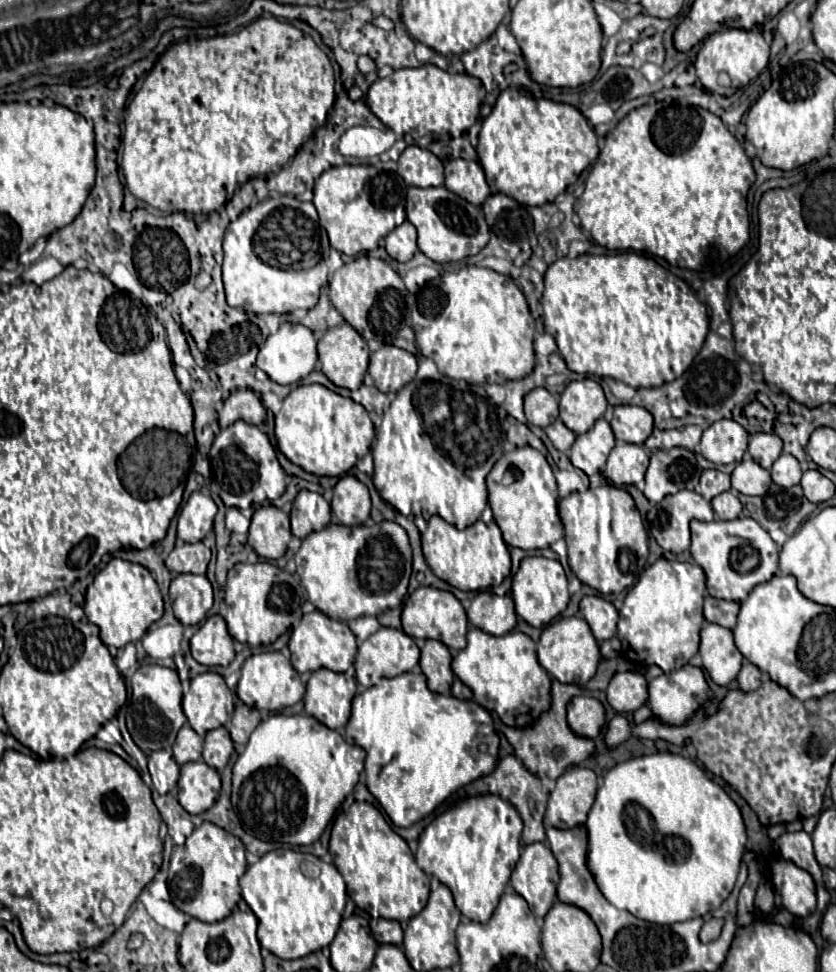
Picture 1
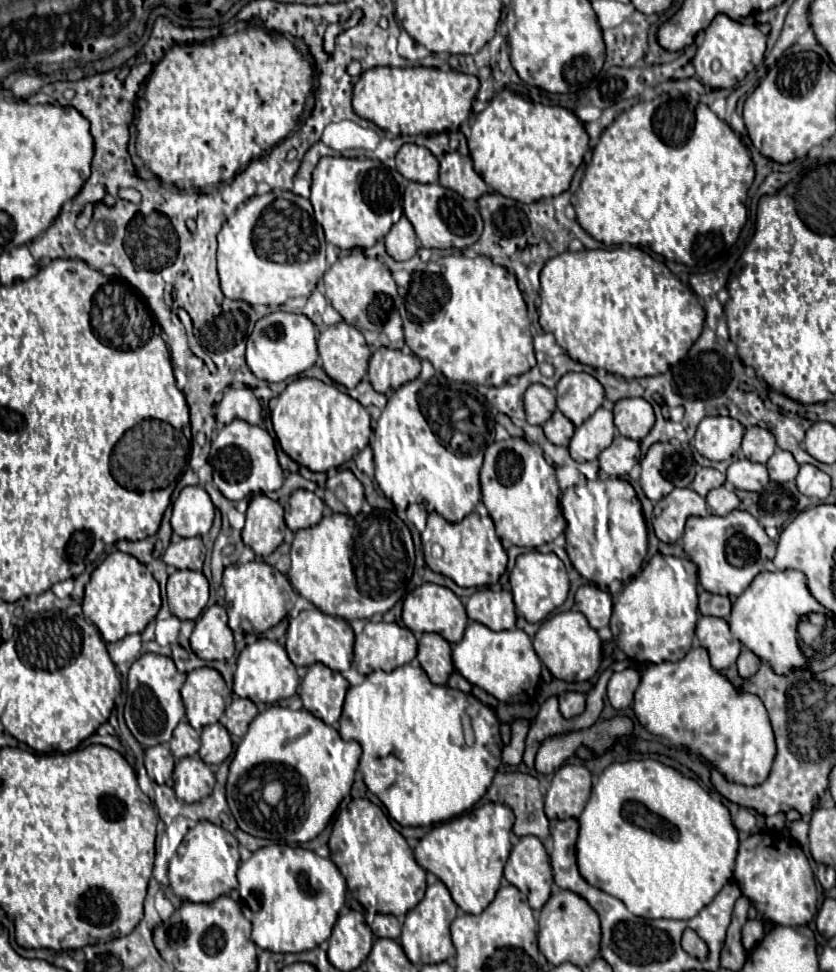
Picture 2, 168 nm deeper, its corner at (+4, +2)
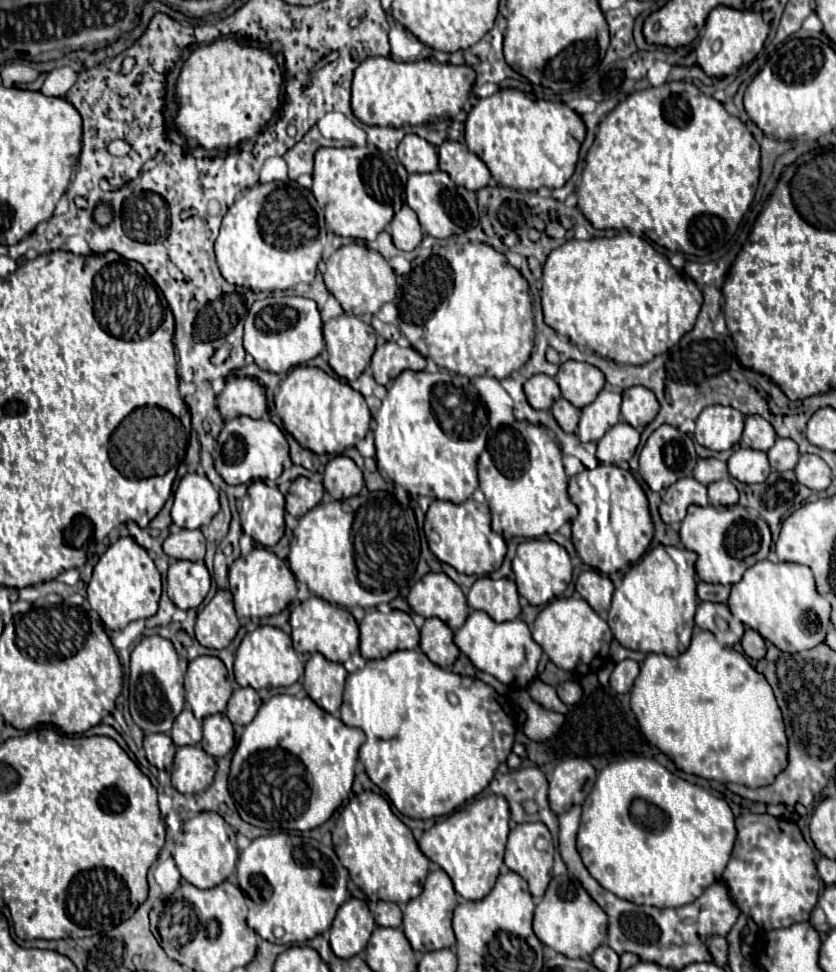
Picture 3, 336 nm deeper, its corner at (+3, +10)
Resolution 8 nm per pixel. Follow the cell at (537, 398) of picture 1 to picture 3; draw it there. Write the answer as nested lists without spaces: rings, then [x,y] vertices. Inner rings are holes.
[[[538,373],[524,383],[524,393],[532,409],[550,409],[552,403],[560,397],[560,387],[556,379]]]

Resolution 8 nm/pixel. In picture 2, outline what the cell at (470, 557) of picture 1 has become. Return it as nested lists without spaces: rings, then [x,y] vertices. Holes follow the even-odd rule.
[[[477,511],[469,513],[459,523],[449,523],[439,513],[429,513],[426,528],[421,533],[421,543],[426,565],[429,565],[435,573],[441,573],[441,575],[453,579],[459,587],[495,585],[499,581],[499,577],[505,573],[505,569],[507,569],[507,552],[501,545],[501,539],[497,537],[492,519],[489,516],[482,517]]]

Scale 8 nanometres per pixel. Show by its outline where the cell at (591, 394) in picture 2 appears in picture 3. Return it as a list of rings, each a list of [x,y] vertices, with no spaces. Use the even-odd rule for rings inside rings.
[[[580,361],[562,363],[556,381],[560,385],[562,397],[568,399],[578,409],[590,405],[606,383],[604,373],[598,367]]]

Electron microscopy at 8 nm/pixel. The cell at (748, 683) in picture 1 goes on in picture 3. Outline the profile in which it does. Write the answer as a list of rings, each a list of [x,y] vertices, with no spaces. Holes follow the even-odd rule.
[[[746,629],[744,631],[744,637],[742,637],[742,649],[744,649],[744,655],[752,661],[758,661],[766,655],[766,645],[764,645],[764,639],[752,631],[752,629]]]

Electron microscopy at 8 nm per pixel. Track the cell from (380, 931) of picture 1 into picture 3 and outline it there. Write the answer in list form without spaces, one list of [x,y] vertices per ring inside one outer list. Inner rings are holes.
[[[378,901],[378,907],[374,911],[376,925],[380,927],[400,927],[402,925],[402,911],[396,903]]]

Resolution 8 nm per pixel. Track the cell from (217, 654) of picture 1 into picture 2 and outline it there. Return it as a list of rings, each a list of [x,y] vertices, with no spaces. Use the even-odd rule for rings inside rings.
[[[211,605],[195,623],[191,649],[205,661],[225,661],[233,655],[233,631],[227,625],[227,611],[221,605]]]

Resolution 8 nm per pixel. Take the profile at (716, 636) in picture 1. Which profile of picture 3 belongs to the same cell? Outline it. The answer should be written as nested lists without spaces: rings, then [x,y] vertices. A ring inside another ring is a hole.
[[[700,603],[696,611],[696,625],[708,629],[724,647],[736,645],[744,635],[744,625],[734,619],[724,603]]]

